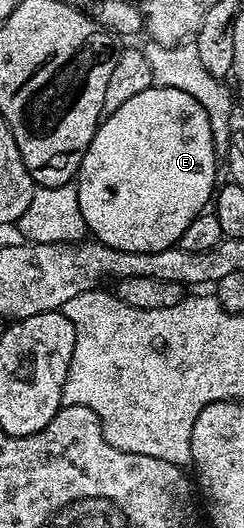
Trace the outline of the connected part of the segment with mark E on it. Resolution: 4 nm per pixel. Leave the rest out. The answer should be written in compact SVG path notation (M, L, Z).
M160 87L139 91L135 99L127 99L119 111L108 114L98 124L83 155L75 184L85 228L97 236L94 238L100 244L119 251L150 253L172 249L180 242L183 231L187 231L191 219L206 212L205 204L214 200L217 165L219 169L219 154L213 145L207 111L191 95Z

